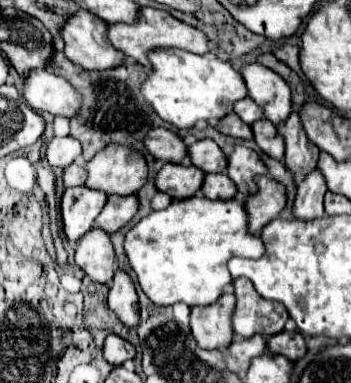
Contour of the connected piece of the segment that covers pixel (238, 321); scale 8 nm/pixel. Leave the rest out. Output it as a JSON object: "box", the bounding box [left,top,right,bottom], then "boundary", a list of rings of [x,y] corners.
{"box":[233,277,289,337],"boundary":[[[245,277],[233,281],[237,305],[233,311],[233,331],[239,337],[263,335],[271,337],[283,331],[285,321],[289,319],[283,305],[263,299],[253,283]]]}

